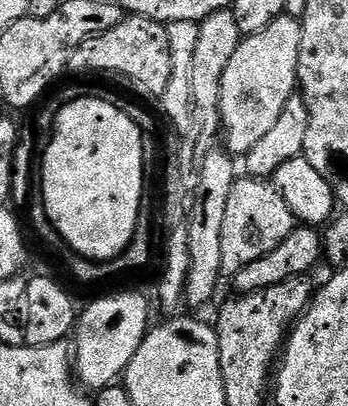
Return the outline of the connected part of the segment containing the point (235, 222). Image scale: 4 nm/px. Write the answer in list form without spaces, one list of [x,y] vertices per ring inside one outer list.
[[[238,178],[237,182],[231,185],[227,214],[223,216],[222,276],[235,276],[239,269],[243,269],[243,265],[251,265],[251,261],[267,257],[271,249],[287,241],[294,226],[291,209],[287,209],[287,201],[283,201],[283,193],[279,193],[276,182],[268,179]]]

